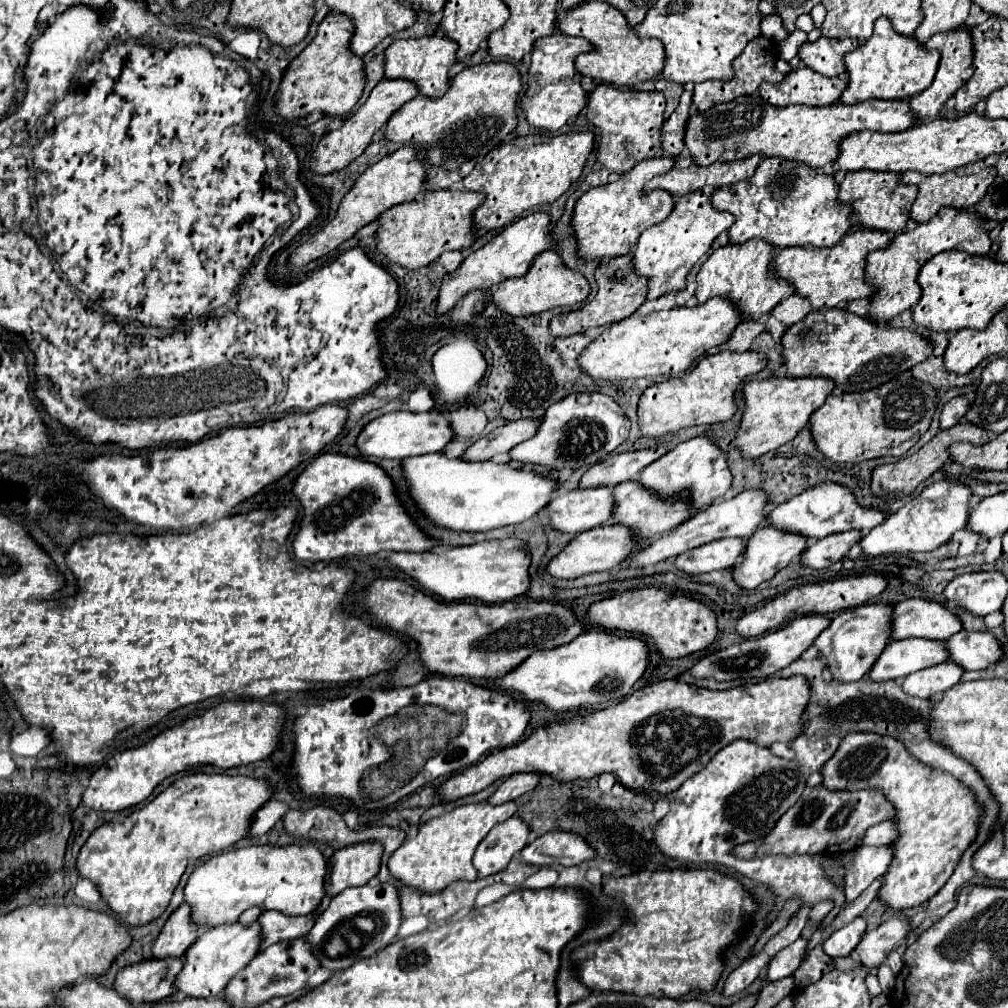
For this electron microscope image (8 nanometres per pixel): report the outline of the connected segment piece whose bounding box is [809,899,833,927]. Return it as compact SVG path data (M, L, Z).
M825 899L825 901L821 901L821 903L817 903L813 909L811 909L811 915L809 915L809 919L813 921L813 927L817 927L825 917L827 917L827 913L833 909L833 901L831 899Z

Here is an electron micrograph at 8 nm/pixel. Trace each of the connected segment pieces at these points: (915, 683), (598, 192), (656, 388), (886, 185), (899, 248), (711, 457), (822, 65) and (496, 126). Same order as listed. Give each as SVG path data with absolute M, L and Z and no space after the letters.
M945 661L941 665L907 675L903 679L903 689L909 695L931 699L931 697L945 693L953 685L957 685L961 681L961 675L963 675L961 665L955 665L953 661Z
M649 157L649 159L643 159L639 161L631 171L623 173L615 183L607 183L603 187L595 187L595 189L589 189L575 205L575 215L573 215L573 231L575 231L575 237L577 237L577 245L579 245L579 255L585 257L585 259L603 259L603 257L619 257L619 255L627 255L631 253L631 249L635 247L639 235L651 227L653 223L659 223L663 219L669 217L671 209L675 207L675 201L673 197L669 197L667 191L663 189L655 189L651 193L643 193L643 187L645 183L655 177L655 175L661 175L661 173L667 173L673 169L673 165L677 163L679 157L671 159L671 157Z
M721 349L719 353L703 357L691 373L683 377L671 377L667 381L655 383L639 399L639 425L645 437L663 437L665 433L679 431L691 425L711 425L729 421L735 411L735 391L749 373L759 373L767 367L767 355L759 351L735 353Z
M849 171L839 185L839 201L851 203L853 213L867 229L897 233L903 231L909 219L909 209L917 197L917 185L903 185L901 177L891 171Z
M943 207L931 221L919 223L917 229L897 235L891 247L869 253L865 267L867 281L879 287L871 299L871 319L877 323L887 323L889 319L919 301L921 287L917 283L917 275L925 261L929 261L933 255L949 249L969 251L973 255L993 255L993 241L989 239L989 229L985 229L985 223L987 219L981 217L977 211Z
M699 435L685 443L679 443L667 455L645 467L639 479L647 489L653 489L653 493L665 499L675 499L677 493L689 491L695 509L709 507L713 501L725 497L727 489L731 487L731 471L727 465L727 455L721 453L719 445L713 443L707 435Z
M819 37L815 43L805 43L799 49L799 57L813 71L827 75L827 77L837 77L845 73L843 55L849 51L855 51L857 47L859 47L859 41L855 39Z
M491 61L491 63L479 63L473 67L467 67L451 79L451 87L443 97L433 99L433 97L417 95L411 101L407 101L389 119L385 127L385 137L393 143L415 143L419 147L425 147L429 163L445 167L445 169L457 169L461 163L469 159L481 159L517 127L515 107L517 107L521 89L523 89L523 83L521 83L521 75L515 63Z

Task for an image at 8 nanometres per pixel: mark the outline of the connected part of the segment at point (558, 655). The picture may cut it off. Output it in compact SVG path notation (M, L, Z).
M587 631L569 645L561 645L547 653L533 653L517 671L495 679L495 683L503 691L521 693L525 701L541 703L553 711L567 711L579 705L611 705L627 697L647 667L649 647L645 641L605 631Z

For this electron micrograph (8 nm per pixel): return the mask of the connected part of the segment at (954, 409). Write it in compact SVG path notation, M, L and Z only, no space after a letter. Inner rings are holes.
M965 397L951 399L943 407L943 413L941 413L941 429L949 429L949 427L957 425L965 417L965 413L969 411L969 407L971 407L971 401L967 401Z

